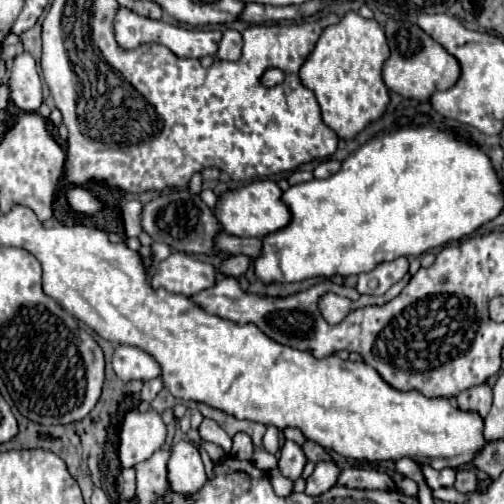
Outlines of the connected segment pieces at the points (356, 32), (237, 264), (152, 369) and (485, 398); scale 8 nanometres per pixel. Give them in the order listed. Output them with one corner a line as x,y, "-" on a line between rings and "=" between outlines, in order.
347,12
339,24
327,26
315,44
313,54
301,66
301,82
315,92
323,122
343,140
355,138
371,122
377,122
389,104
389,90
383,82
383,64
389,60
389,44
375,20
=
231,256
231,258
227,258
225,262
223,262
223,272
227,274
227,276
235,276
235,278
239,278
241,274
245,274
247,272
247,268
251,266
251,258
249,256
=
117,346
111,358
115,374
123,382
131,380
151,380
161,374
157,362
137,346
=
481,384
477,388
469,388
465,392
461,392
455,402
457,402
457,408
463,410
463,412
477,412
481,418
485,418
485,414
489,412
491,408
491,388
489,384

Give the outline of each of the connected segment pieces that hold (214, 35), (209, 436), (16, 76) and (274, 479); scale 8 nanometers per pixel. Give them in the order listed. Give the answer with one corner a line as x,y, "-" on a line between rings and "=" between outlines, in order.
123,6
117,14
115,34
117,34
117,42
121,42
121,46
125,46
125,48
135,48
145,42
159,42
159,44
167,46
171,52
175,52
179,58
213,56
217,52
217,42
221,40
221,32
217,32
217,30
189,30
189,28
173,26
163,20
153,20
153,18
133,14
131,10
125,10
=
203,420
201,426
199,426
199,434
203,440
207,442
213,442
217,446
221,446
227,454
231,452
231,446
233,446
233,438
215,422
215,420
=
29,52
15,56
9,76
9,90
11,100
17,104
19,110
35,112
41,106
41,80
37,74
37,64
=
271,470
269,472
269,480
271,480
271,486
273,486
277,496
289,496
291,494
293,482
289,478
285,478
279,470

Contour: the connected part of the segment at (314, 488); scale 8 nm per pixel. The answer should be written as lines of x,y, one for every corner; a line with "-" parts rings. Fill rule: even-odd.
317,462
313,474
307,478
305,494
319,496
327,492
331,486
335,486
337,478
339,478
339,468
335,462

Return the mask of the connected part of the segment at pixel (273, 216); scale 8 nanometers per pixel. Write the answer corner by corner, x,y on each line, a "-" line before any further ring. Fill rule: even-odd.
255,180
239,190
227,192
219,198
217,218
221,218
221,226
225,226
227,234
233,236
267,236
283,230
291,222
289,206
283,202
283,190
273,180

